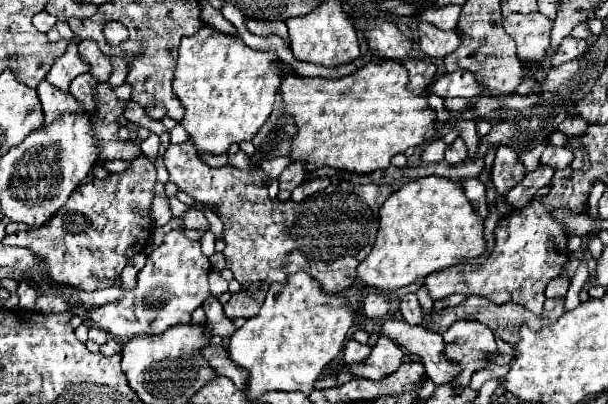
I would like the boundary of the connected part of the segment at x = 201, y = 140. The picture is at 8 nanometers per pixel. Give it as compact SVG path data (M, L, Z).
M203 26L195 36L181 40L173 76L173 92L185 108L185 114L179 124L185 128L191 144L197 148L199 154L213 154L213 156L227 154L231 144L253 140L257 130L265 124L267 116L271 114L277 88L281 84L279 72L271 66L275 60L277 56L273 52L251 50L239 38L221 34L215 28L207 26Z

